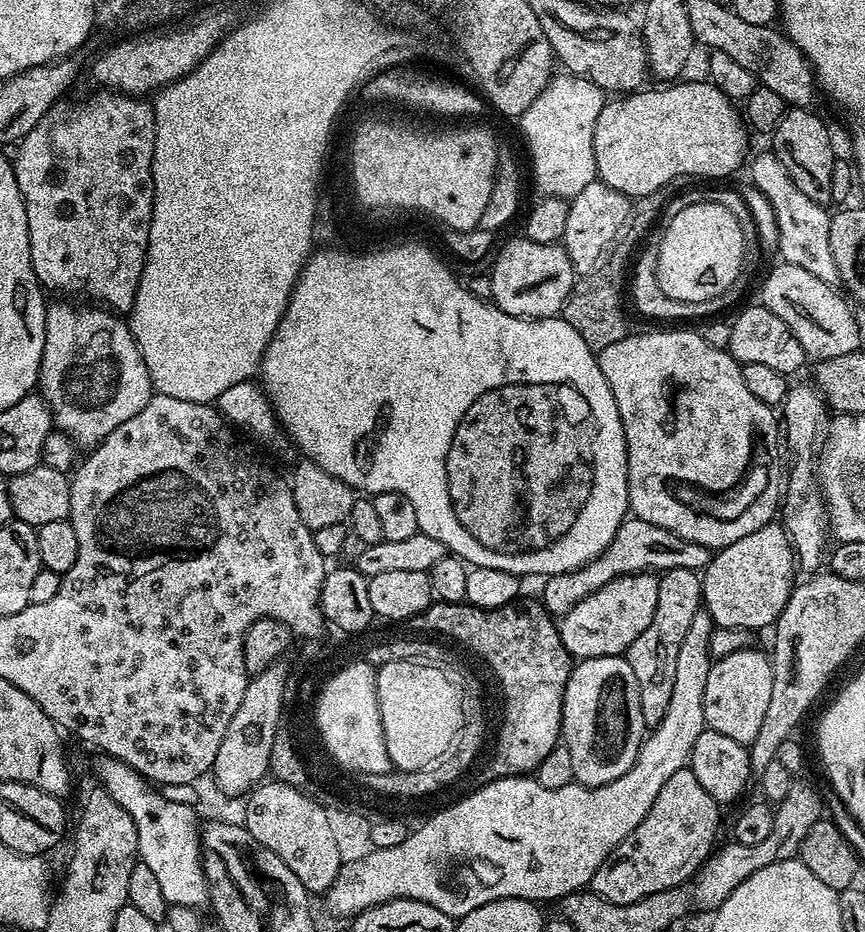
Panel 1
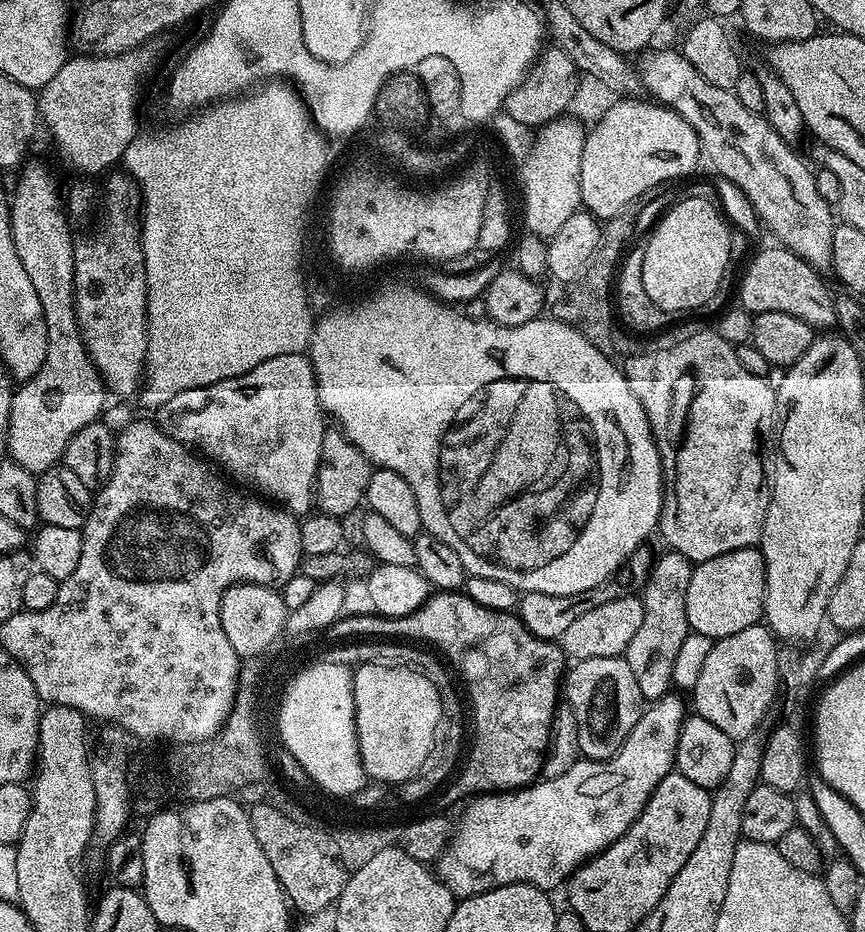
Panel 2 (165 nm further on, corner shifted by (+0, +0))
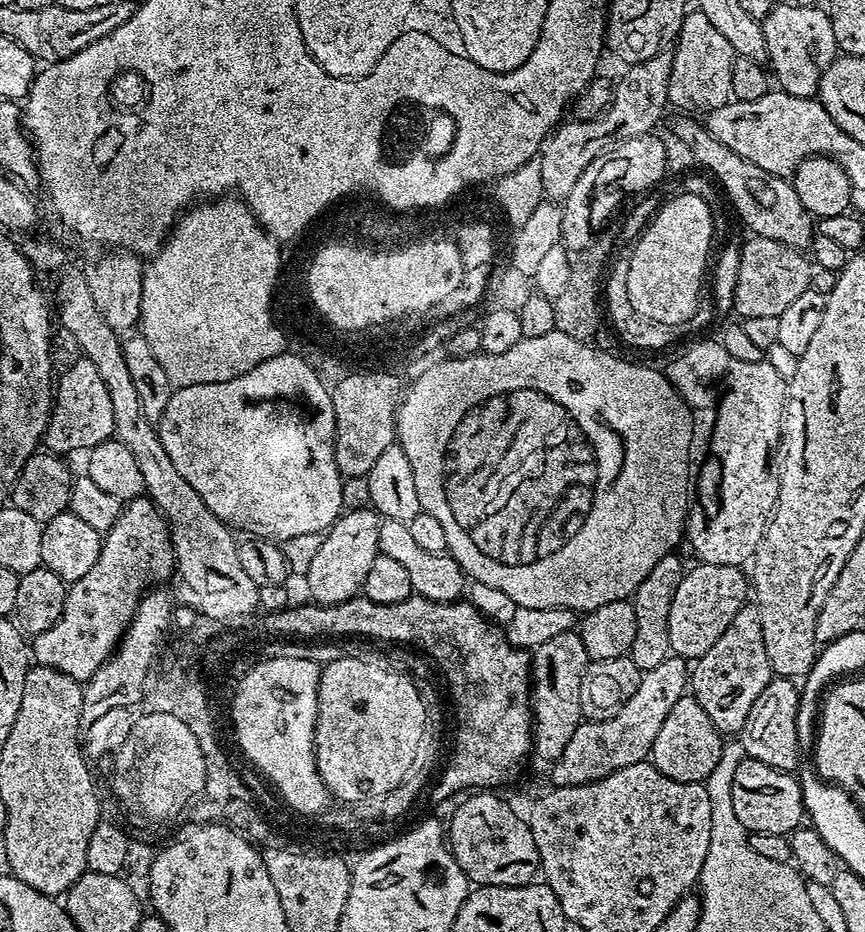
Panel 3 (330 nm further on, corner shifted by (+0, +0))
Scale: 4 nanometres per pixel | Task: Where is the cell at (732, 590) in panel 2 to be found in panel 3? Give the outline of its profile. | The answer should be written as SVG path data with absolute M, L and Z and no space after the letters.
M703 562L695 565L697 568L689 567L685 571L682 582L678 582L678 590L674 590L674 602L670 602L670 649L675 655L684 657L689 662L700 659L718 638L734 622L734 614L742 610L744 604L750 600L750 580L743 567L718 566L717 564L706 564Z

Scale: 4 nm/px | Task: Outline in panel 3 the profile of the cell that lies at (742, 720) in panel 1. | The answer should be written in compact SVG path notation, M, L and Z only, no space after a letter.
M749 602L742 606L742 610L738 610L738 614L734 614L734 622L726 626L722 638L718 638L718 642L714 642L714 646L710 646L710 650L706 650L706 654L702 654L700 659L691 665L690 692L700 703L702 710L706 710L710 722L714 722L720 733L739 734L744 731L744 723L754 702L758 702L758 694L766 690L773 678L770 658L766 658L766 642L762 642L762 614L758 614L755 603Z

